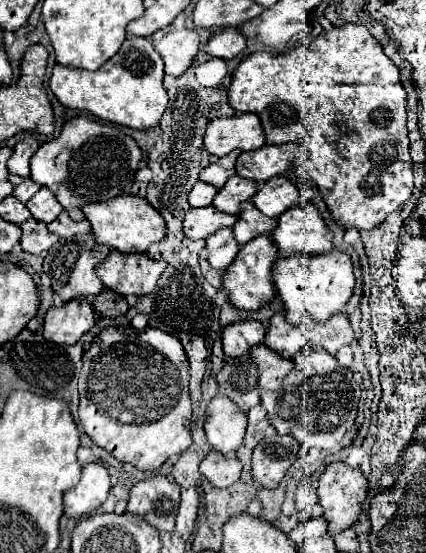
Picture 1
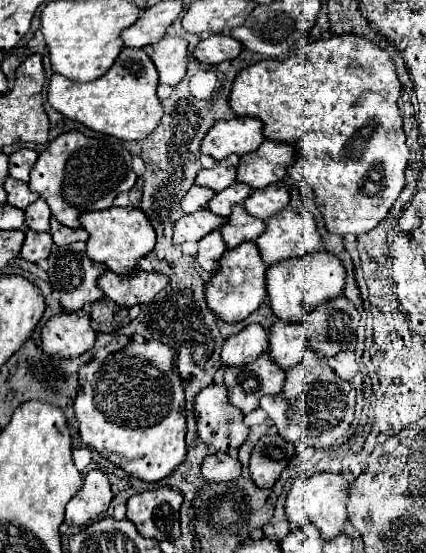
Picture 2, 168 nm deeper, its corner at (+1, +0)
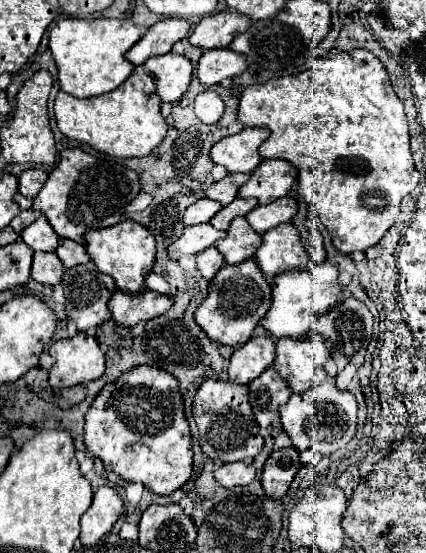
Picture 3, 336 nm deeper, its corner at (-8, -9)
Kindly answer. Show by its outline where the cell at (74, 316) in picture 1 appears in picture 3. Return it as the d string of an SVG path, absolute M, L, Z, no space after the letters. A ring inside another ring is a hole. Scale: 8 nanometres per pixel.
M78 332L74 338L58 340L48 352L56 360L50 370L50 386L54 390L72 388L104 376L104 354L92 334Z

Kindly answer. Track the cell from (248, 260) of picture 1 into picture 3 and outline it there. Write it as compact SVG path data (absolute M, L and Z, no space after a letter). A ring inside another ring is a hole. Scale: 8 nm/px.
M250 258L242 264L222 266L218 270L218 274L208 284L208 296L194 312L194 320L212 342L238 346L252 336L254 328L258 326L262 316L268 312L270 300L272 300L270 286L264 274L260 272L256 260Z

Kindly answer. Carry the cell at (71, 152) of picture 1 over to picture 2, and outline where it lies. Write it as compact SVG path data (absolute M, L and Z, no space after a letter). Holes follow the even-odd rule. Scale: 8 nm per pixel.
M69 131L53 139L37 157L31 169L29 189L47 201L53 217L59 219L59 223L79 227L81 213L109 209L113 199L121 191L129 191L135 181L137 175L133 171L131 153L121 145L119 139L111 135L87 137L81 131Z

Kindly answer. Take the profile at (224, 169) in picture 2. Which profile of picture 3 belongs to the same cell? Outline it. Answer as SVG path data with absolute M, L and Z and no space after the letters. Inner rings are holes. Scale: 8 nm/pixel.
M228 174L226 178L222 178L220 182L214 182L208 190L206 190L206 198L220 202L222 206L226 206L228 202L232 202L238 194L238 188L248 180L246 174Z

